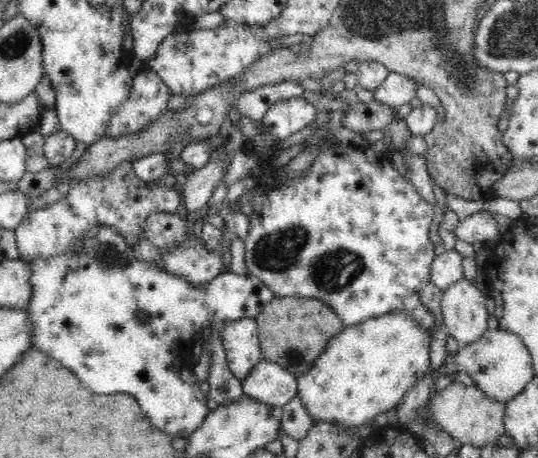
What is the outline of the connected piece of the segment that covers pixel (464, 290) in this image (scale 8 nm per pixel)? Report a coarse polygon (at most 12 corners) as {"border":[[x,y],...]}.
{"border":[[459,278],[443,291],[441,312],[459,346],[488,330],[475,283]]}

